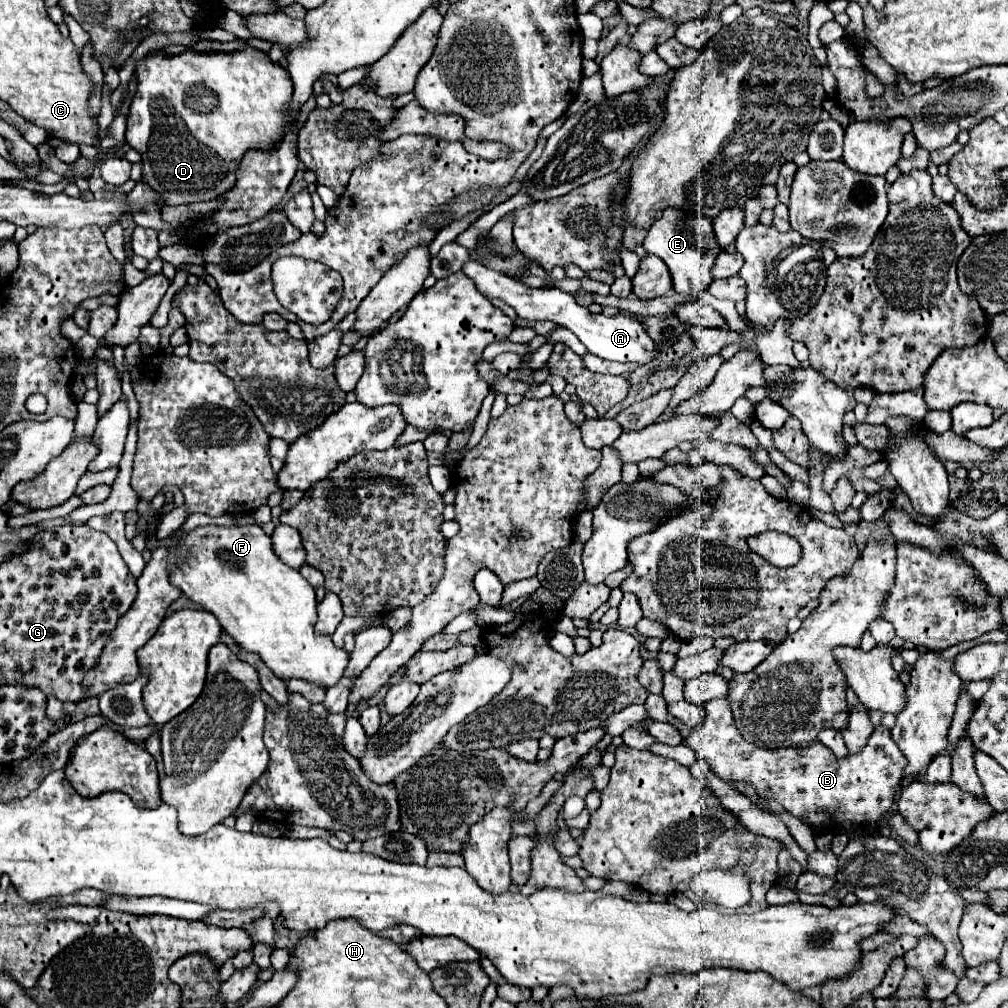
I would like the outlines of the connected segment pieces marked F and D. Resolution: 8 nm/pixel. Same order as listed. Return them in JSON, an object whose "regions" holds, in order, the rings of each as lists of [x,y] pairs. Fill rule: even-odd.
{"regions":[[[[257,524],[245,526],[201,526],[193,528],[187,534],[179,530],[171,532],[171,536],[179,536],[175,548],[179,550],[179,566],[173,564],[175,558],[169,560],[169,580],[183,590],[193,602],[201,604],[203,610],[209,610],[221,624],[221,628],[239,642],[239,646],[247,652],[257,652],[269,670],[275,672],[281,680],[289,682],[291,678],[303,678],[307,682],[333,686],[343,678],[347,668],[347,652],[333,646],[331,636],[315,634],[315,616],[317,616],[317,600],[313,586],[299,574],[299,570],[283,564],[273,548],[271,538]]],[[[245,46],[243,50],[237,50],[237,52],[213,52],[213,54],[187,50],[181,54],[173,54],[173,56],[167,56],[165,52],[155,50],[155,52],[149,52],[149,56],[135,62],[135,78],[137,78],[137,92],[135,92],[131,106],[129,106],[125,138],[127,138],[127,144],[141,154],[141,158],[143,158],[143,162],[141,162],[143,164],[143,178],[141,180],[161,196],[161,204],[179,206],[179,204],[207,202],[207,200],[223,196],[235,184],[235,172],[239,168],[243,154],[249,148],[259,148],[259,150],[271,148],[277,140],[281,140],[281,136],[285,134],[285,128],[289,126],[289,114],[285,112],[285,106],[289,104],[291,94],[293,94],[291,76],[285,68],[281,68],[279,64],[273,64],[265,52],[261,52],[253,46]]]]}

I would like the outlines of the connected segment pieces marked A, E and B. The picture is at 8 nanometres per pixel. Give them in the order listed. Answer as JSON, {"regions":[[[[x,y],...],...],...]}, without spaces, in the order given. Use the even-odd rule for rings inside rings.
{"regions":[[[[469,260],[465,264],[463,274],[467,274],[475,282],[477,290],[481,294],[485,294],[487,298],[501,298],[505,304],[509,304],[519,314],[519,318],[551,320],[555,324],[561,324],[563,328],[569,328],[575,336],[579,336],[579,340],[595,356],[601,356],[601,358],[613,360],[613,362],[635,362],[635,364],[649,364],[651,360],[655,360],[659,356],[659,348],[655,346],[655,342],[649,340],[649,334],[631,316],[615,314],[615,316],[607,318],[603,314],[591,314],[587,308],[579,306],[577,300],[567,292],[561,292],[555,288],[541,290],[541,288],[525,286],[513,278],[501,276],[499,272],[485,268],[483,264],[479,264],[475,260]]],[[[667,208],[663,212],[663,218],[657,220],[643,242],[643,248],[649,254],[659,256],[667,266],[673,276],[673,290],[685,296],[697,298],[701,292],[705,292],[713,280],[711,276],[711,266],[721,252],[717,238],[713,236],[713,224],[709,218],[695,218],[695,216],[685,216],[679,210]]],[[[725,698],[705,704],[705,718],[693,728],[687,742],[695,750],[695,756],[705,760],[711,766],[711,772],[723,782],[751,784],[761,798],[759,802],[751,802],[753,806],[769,812],[767,800],[775,800],[785,812],[799,818],[815,832],[839,832],[845,822],[853,826],[879,824],[893,808],[901,768],[905,766],[901,750],[893,744],[889,728],[885,726],[877,726],[867,744],[857,754],[847,754],[845,758],[837,758],[831,748],[821,742],[761,750],[751,746],[737,732],[729,702]]]]}

